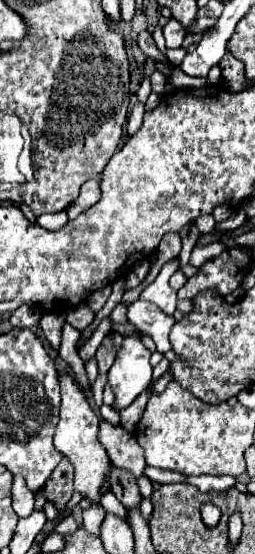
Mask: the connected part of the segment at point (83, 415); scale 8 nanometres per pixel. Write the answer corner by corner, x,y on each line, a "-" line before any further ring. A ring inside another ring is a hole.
69,374
59,376
59,386
61,386
61,414
59,414
59,424
55,430
55,448
63,456
67,456
75,468
75,490
81,492
85,498
89,498
93,504
97,504
101,498
101,494
97,490
103,484
105,472
111,468
107,452
97,440
99,418
95,416
93,408
89,406
79,384

